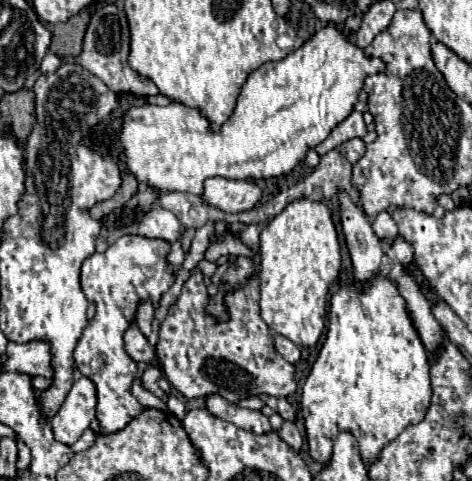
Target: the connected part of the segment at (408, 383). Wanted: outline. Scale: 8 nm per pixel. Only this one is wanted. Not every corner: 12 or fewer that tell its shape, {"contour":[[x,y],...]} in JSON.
{"contour":[[340,284],[302,388],[312,458],[370,464],[426,416],[428,354],[398,284]]}

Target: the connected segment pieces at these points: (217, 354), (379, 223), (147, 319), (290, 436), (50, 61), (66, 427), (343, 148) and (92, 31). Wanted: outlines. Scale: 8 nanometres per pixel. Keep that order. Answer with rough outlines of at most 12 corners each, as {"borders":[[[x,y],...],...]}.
{"borders":[[[194,268],[156,354],[186,398],[296,392],[258,314],[258,272],[206,312]],[[386,210],[374,218],[372,228],[384,244],[384,236],[398,236],[396,222]],[[150,300],[138,306],[136,324],[148,336],[154,306]],[[284,422],[280,436],[294,452],[302,450],[304,440],[294,422]],[[48,52],[44,56],[40,70],[54,72],[60,68],[62,58]],[[80,376],[52,416],[72,444],[96,418],[96,386]],[[352,138],[338,146],[346,160],[352,164],[362,158],[364,142]],[[116,4],[98,8],[80,66],[114,92],[158,96],[128,64],[130,28]]]}

